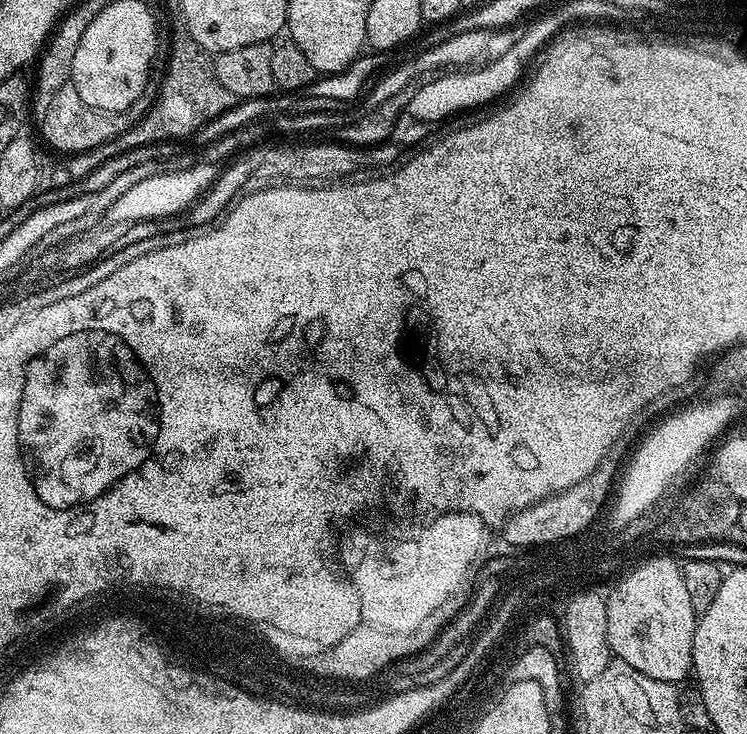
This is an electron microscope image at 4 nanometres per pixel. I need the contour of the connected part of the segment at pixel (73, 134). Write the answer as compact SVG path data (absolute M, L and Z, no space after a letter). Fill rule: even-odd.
M148 80L142 94L138 94L138 98L134 98L134 102L130 102L130 106L126 106L126 110L103 112L94 106L86 106L86 102L82 102L78 90L66 86L62 90L58 90L58 94L54 94L54 98L50 98L50 102L39 113L40 132L50 147L57 148L58 151L64 152L63 154L94 150L94 146L102 146L102 142L110 142L110 138L130 130L130 126L134 126L147 114L150 106L156 100L152 96L152 88L160 88L156 85L156 80Z

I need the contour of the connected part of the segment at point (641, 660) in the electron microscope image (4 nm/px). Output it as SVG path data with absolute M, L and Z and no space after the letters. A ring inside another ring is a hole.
M656 556L653 560L641 559L641 564L632 568L634 574L623 579L625 584L619 587L611 585L606 599L606 626L608 627L608 647L617 660L625 660L634 670L650 674L650 678L665 680L667 684L676 684L684 675L693 671L692 643L696 633L698 613L686 598L686 585L682 582L680 564L668 556Z

